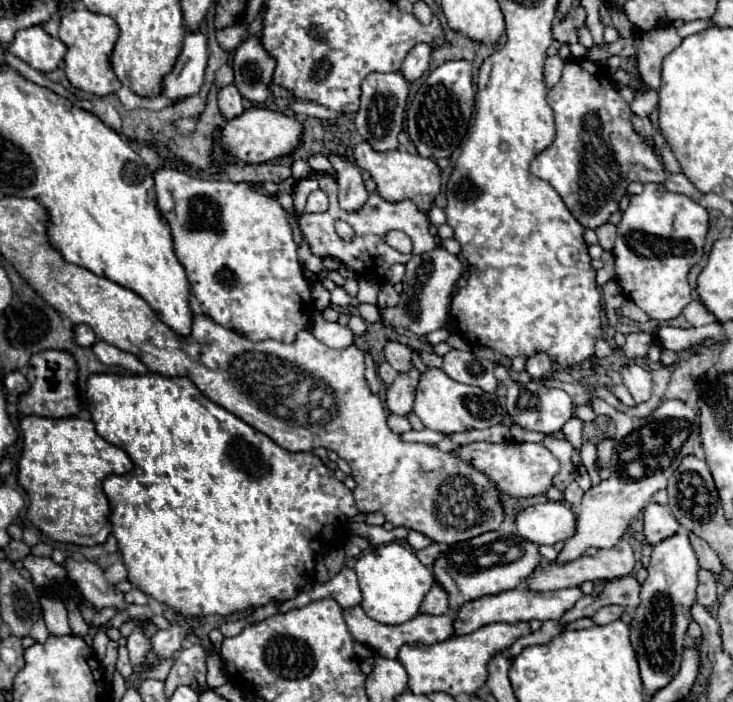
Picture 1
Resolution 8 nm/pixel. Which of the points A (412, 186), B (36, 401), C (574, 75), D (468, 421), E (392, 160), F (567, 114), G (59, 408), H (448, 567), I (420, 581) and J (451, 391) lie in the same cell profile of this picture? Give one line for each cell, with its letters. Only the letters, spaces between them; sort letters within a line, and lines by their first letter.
A E
B G
C F
D J
H
I

